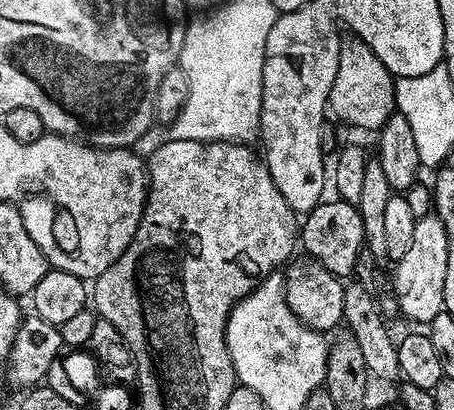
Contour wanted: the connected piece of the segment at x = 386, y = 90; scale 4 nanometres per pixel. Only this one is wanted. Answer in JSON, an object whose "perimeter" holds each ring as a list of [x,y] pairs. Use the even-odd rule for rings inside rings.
{"perimeter":[[[347,34],[339,41],[341,54],[337,62],[337,78],[333,78],[333,90],[329,101],[334,119],[349,123],[355,130],[372,128],[378,130],[397,111],[395,106],[396,77],[384,66],[381,58],[369,50],[358,36]]]}

